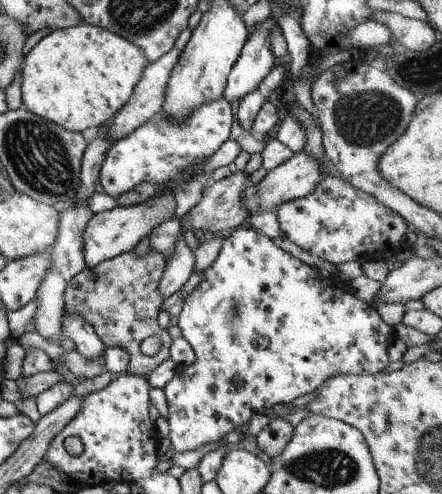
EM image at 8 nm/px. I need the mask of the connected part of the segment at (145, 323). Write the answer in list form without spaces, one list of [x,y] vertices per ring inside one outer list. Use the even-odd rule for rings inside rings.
[[[152,249],[146,257],[138,258],[134,252],[124,252],[91,268],[82,268],[68,283],[63,293],[63,311],[80,314],[88,322],[104,347],[124,348],[129,353],[127,373],[148,375],[153,367],[169,357],[170,336],[157,322],[162,299],[158,293],[164,257]],[[146,337],[157,338],[157,353],[143,355],[138,346]]]

